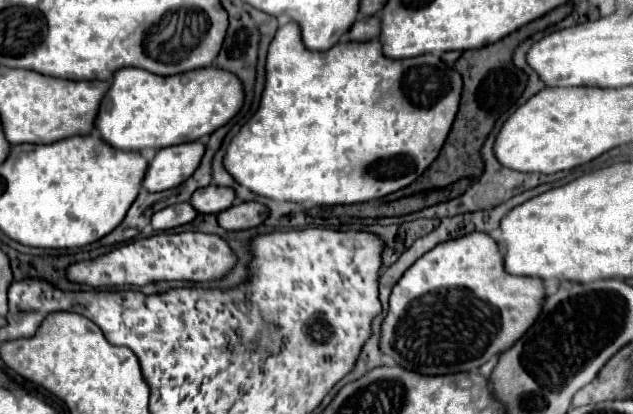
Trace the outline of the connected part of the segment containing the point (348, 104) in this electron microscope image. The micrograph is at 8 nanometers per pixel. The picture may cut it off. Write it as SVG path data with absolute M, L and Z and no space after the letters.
M289 22L285 26L279 26L275 38L269 44L267 52L267 80L261 94L259 110L249 118L249 122L237 132L237 136L227 146L223 166L225 170L237 180L237 184L249 188L251 192L271 198L271 200L283 200L283 202L311 202L317 206L335 206L335 204L357 204L357 202L369 202L375 198L383 198L391 192L397 192L405 186L409 186L413 180L417 180L423 170L435 160L439 154L439 148L443 146L443 140L447 138L447 132L453 124L457 106L459 106L459 92L461 92L461 76L445 64L437 54L423 54L415 58L405 60L391 60L381 54L379 40L373 42L339 42L327 52L307 52L303 48L299 26L295 22Z

